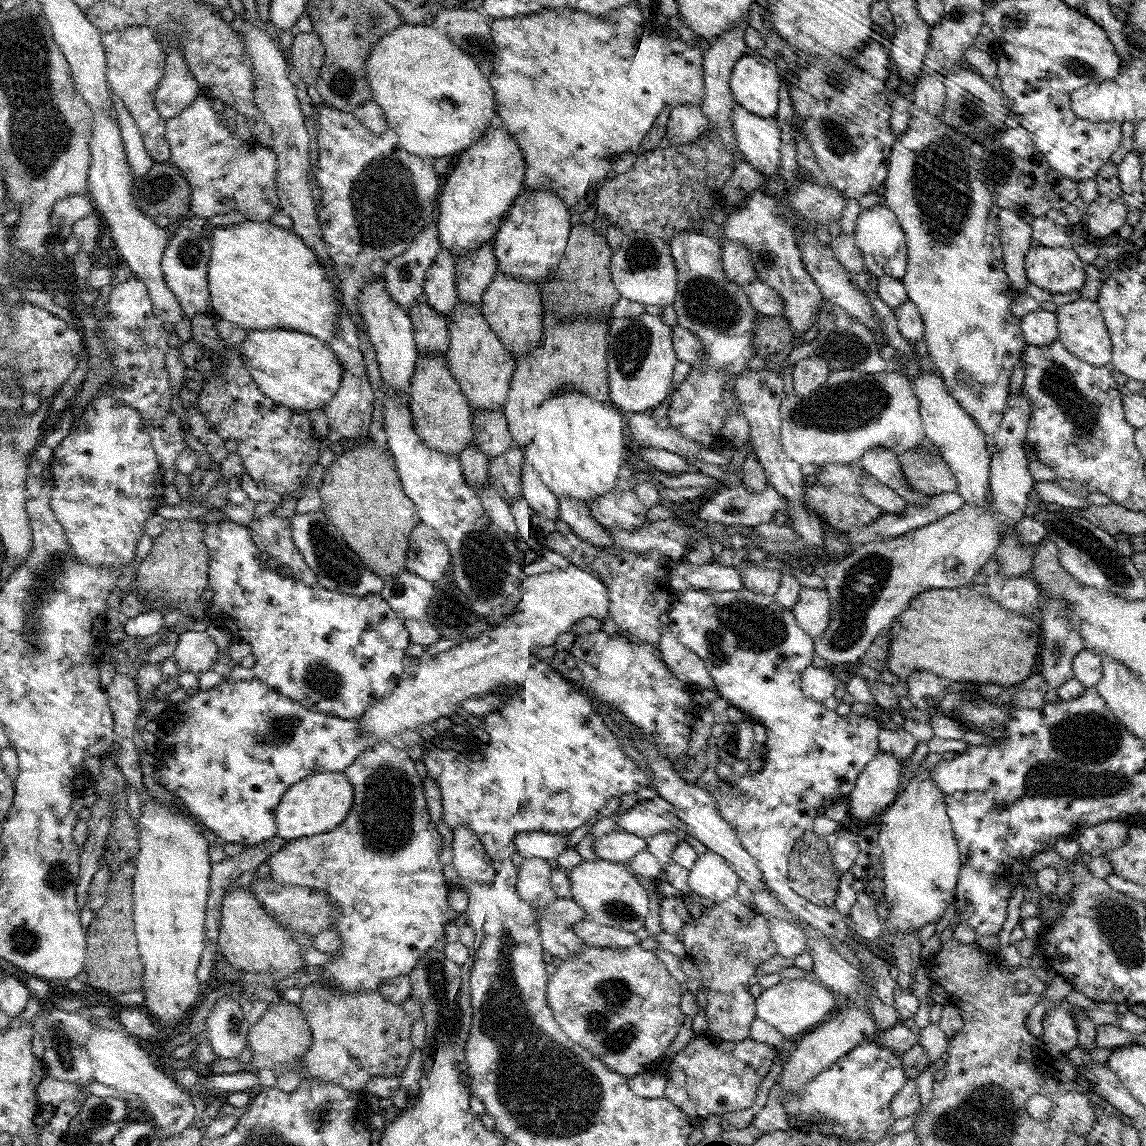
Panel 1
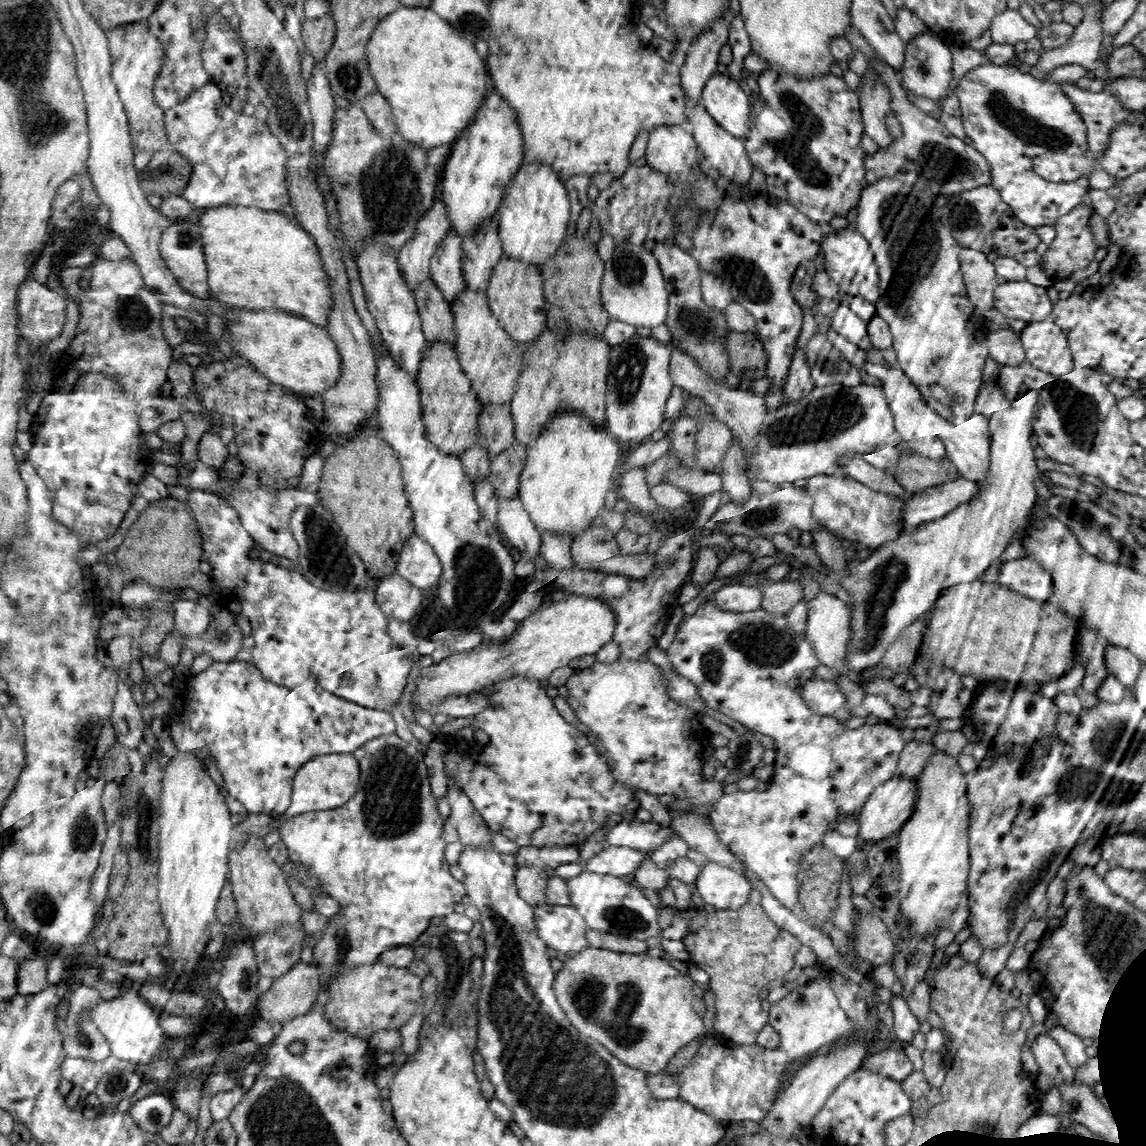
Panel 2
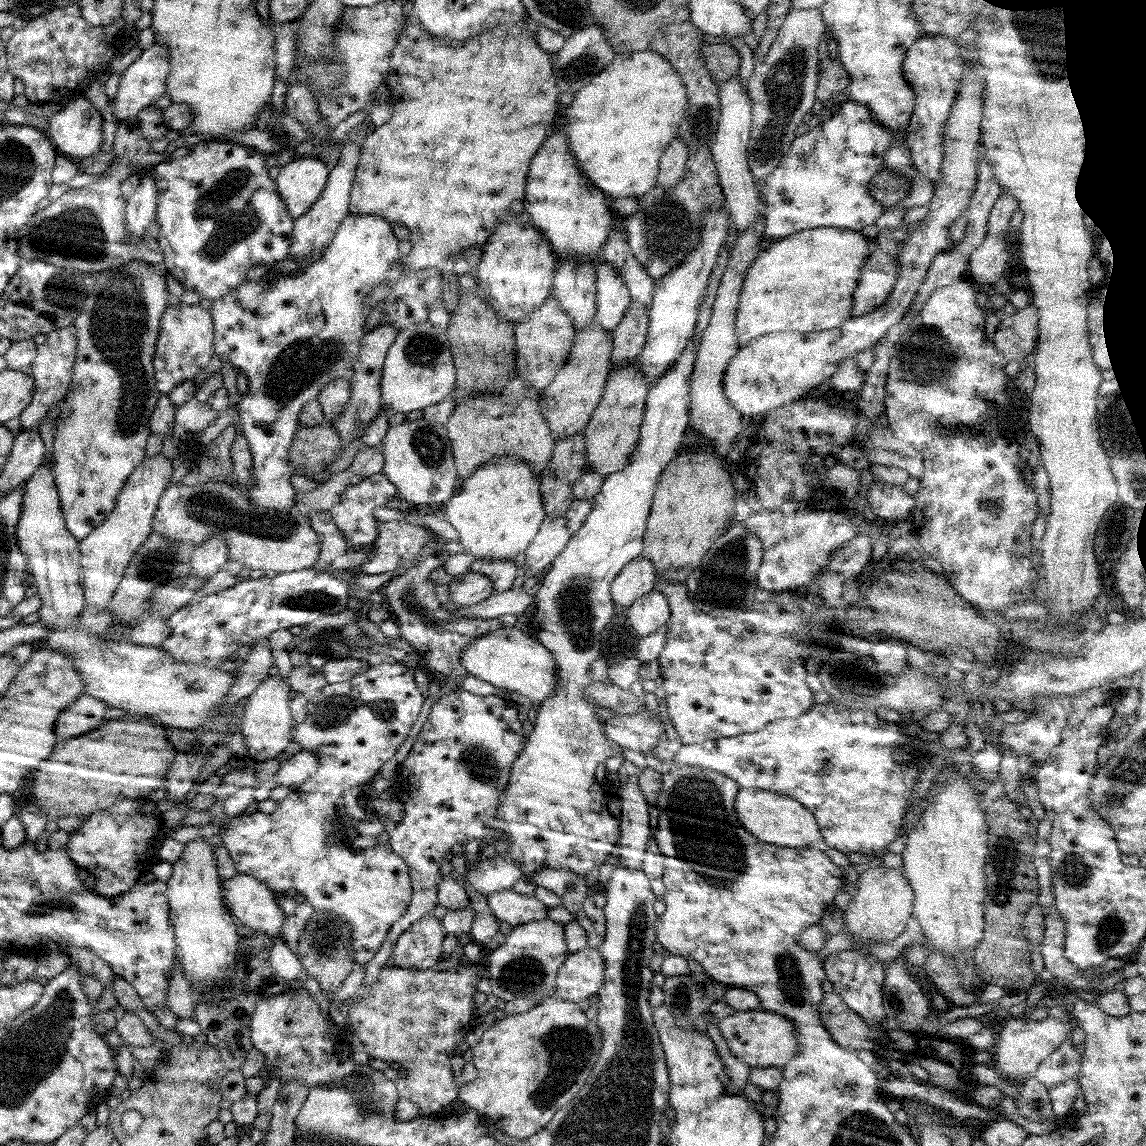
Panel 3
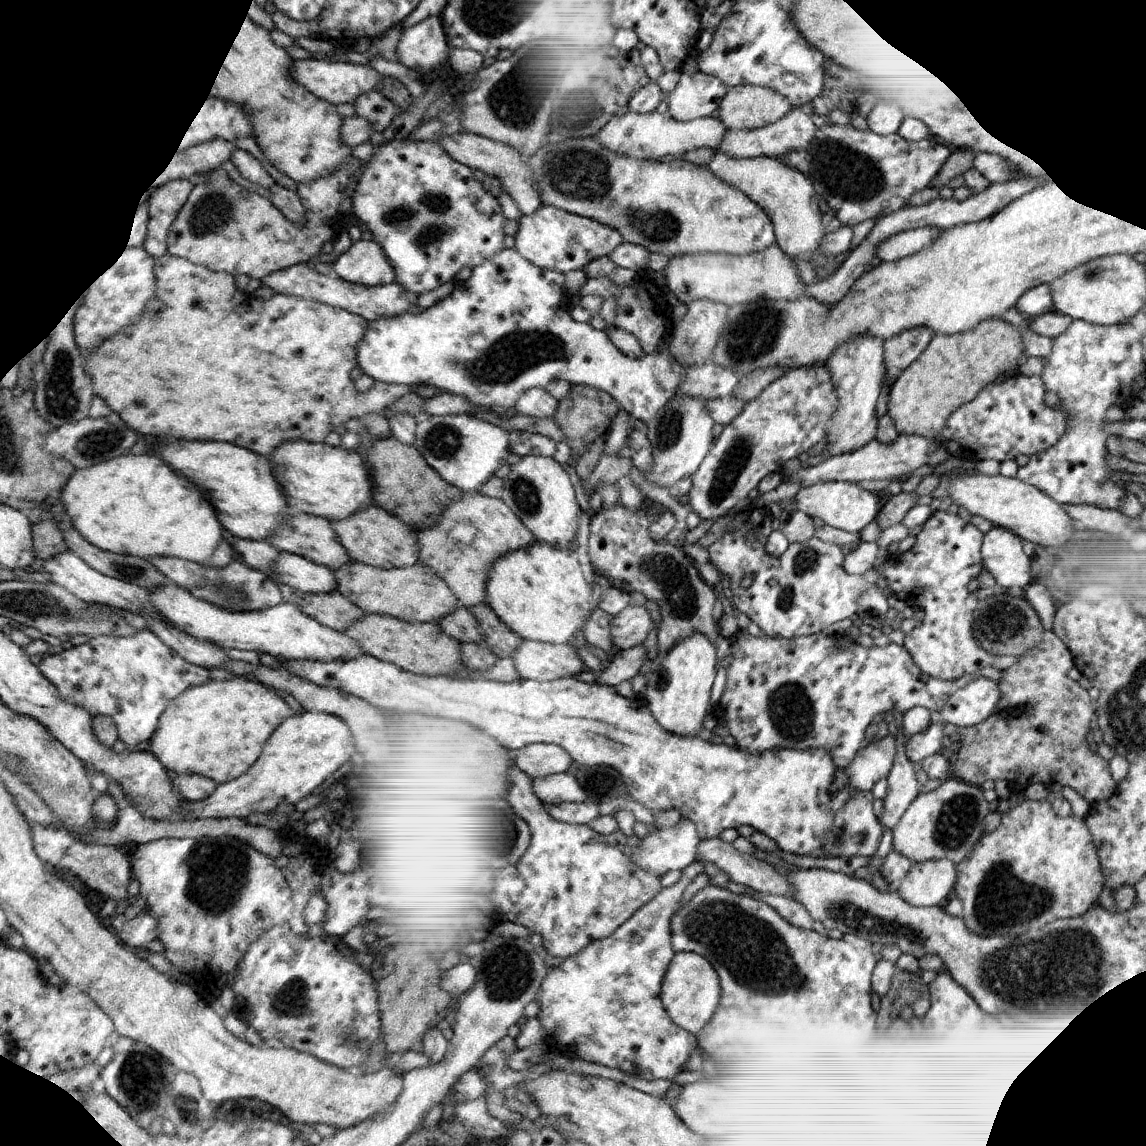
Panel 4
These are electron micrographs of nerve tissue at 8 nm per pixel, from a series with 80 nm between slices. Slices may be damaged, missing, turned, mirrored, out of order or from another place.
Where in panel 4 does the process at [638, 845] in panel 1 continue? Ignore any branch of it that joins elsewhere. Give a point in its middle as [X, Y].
[903, 788]

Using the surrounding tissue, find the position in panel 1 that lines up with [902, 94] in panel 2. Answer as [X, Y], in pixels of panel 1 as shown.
[937, 42]

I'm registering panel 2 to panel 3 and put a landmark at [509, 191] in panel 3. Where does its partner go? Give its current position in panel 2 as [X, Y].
[536, 127]

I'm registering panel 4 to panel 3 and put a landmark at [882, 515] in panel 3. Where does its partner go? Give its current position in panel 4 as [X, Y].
[354, 912]

